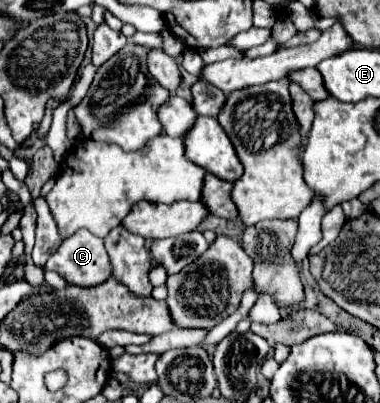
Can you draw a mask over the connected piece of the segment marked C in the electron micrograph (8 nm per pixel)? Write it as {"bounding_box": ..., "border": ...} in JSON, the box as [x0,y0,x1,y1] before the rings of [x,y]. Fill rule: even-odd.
{"bounding_box":[45,229,111,287],"border":[[[79,229],[67,237],[59,249],[45,263],[47,269],[57,271],[67,283],[91,287],[111,277],[109,257],[103,247],[103,239],[95,237],[87,229]]]}

